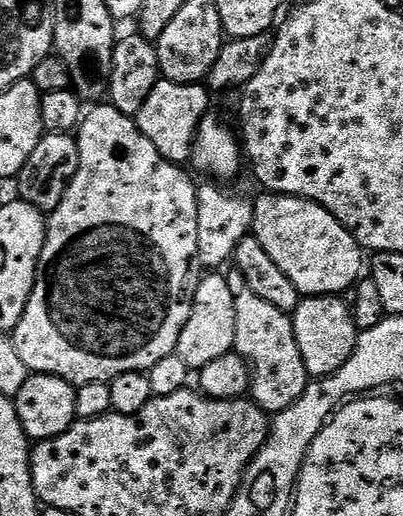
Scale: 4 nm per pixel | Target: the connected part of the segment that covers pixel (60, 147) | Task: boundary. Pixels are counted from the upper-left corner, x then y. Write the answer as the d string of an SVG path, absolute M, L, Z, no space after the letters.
M70 88L42 93L40 118L43 129L49 134L43 135L40 146L32 150L32 158L28 158L28 162L24 162L24 166L18 171L16 183L18 183L17 195L21 200L28 202L34 208L39 208L44 214L49 214L56 206L60 206L70 185L70 179L78 169L77 139L73 135L65 136L65 132L73 133L82 123L83 115L84 101Z

